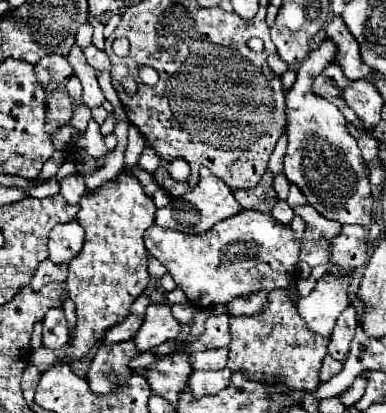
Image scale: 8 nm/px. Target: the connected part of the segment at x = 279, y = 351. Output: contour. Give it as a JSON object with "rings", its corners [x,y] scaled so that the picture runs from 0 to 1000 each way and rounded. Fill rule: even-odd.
{"rings":[[[756,685],[741,700],[710,700],[705,709],[694,709],[694,738],[663,763],[596,768],[601,831],[596,831],[591,879],[575,898],[560,903],[497,898],[487,937],[497,942],[503,961],[575,947],[585,937],[585,923],[622,889],[637,893],[632,903],[642,918],[663,918],[674,927],[694,932],[736,927],[746,942],[813,947],[829,932],[826,906],[850,816],[803,811],[803,801],[793,801],[793,782],[782,782],[782,768],[767,753],[767,738],[772,738],[772,705],[767,685]]]}

